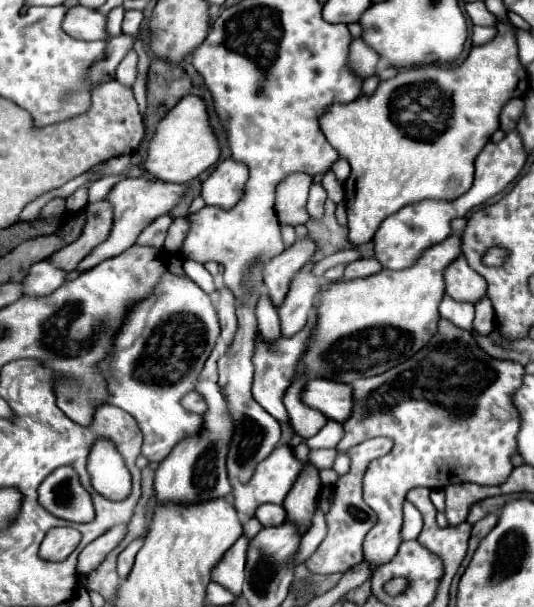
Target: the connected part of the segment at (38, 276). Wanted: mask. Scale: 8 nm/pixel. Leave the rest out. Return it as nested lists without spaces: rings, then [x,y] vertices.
[[[48,261],[34,263],[28,269],[28,275],[24,279],[22,295],[26,295],[26,297],[50,295],[52,291],[56,291],[64,283],[64,277],[66,277],[66,273],[60,271],[58,267],[54,267],[52,263],[48,263]]]

